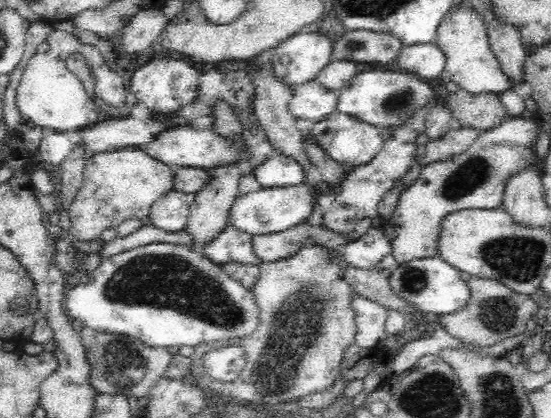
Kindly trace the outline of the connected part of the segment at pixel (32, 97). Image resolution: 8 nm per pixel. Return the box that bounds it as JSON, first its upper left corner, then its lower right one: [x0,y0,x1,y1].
[16,30,104,132]

